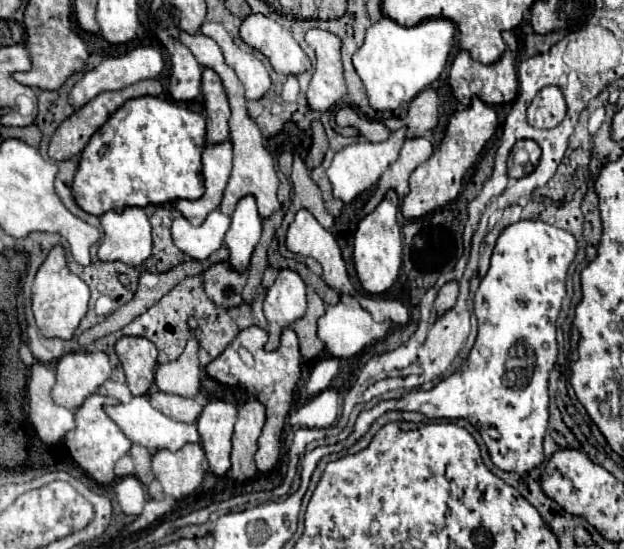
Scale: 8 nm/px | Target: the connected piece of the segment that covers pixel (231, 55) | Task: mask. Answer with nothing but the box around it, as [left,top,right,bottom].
[201,22,271,100]

